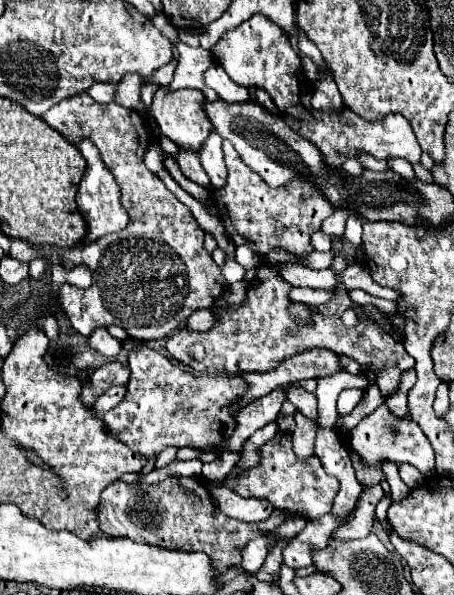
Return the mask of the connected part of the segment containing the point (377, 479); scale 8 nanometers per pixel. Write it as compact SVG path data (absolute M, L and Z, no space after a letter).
M351 451L351 457L353 457L353 463L355 463L355 471L358 476L358 481L361 485L367 485L367 487L372 487L373 485L380 484L380 482L385 478L385 475L382 471L383 461L381 459L377 462L377 465L371 465L371 467L365 467L361 465L359 457Z

